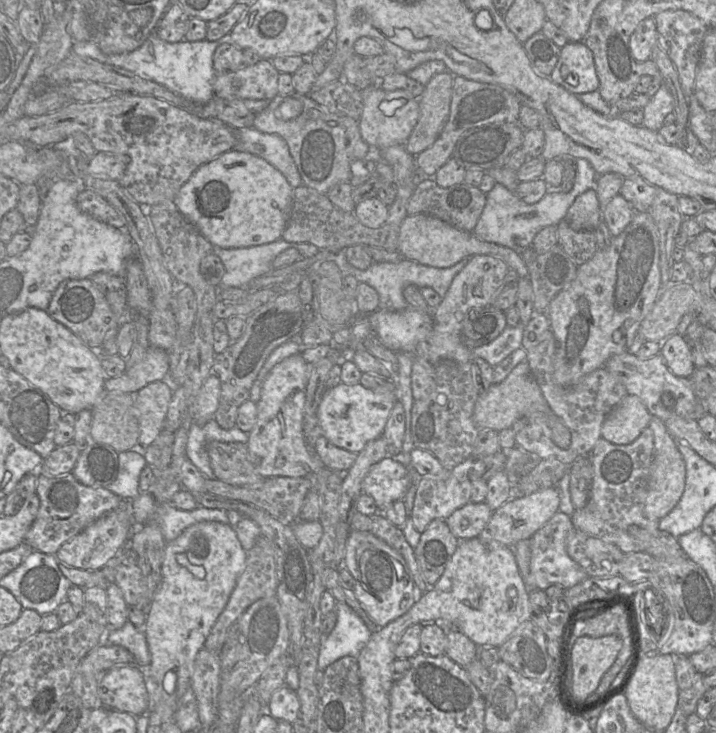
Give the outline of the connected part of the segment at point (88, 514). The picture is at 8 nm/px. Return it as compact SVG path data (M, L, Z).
M72 473L58 477L38 474L36 493L40 499L38 514L25 535L25 543L32 550L55 555L59 548L80 533L102 515L115 510L125 502L104 487L90 487L81 484Z

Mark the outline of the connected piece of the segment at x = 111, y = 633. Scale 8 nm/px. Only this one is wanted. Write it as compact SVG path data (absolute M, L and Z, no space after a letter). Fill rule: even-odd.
M129 621L119 629L109 629L107 626L107 632L102 642L126 648L138 666L148 668L151 663L151 655L144 631L135 628Z

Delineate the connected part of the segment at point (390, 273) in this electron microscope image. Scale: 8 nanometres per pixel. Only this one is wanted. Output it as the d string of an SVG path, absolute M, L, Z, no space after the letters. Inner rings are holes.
M403 258L399 262L374 262L366 270L357 269L342 260L343 273L353 275L358 282L364 282L372 286L379 294L379 308L387 311L398 311L411 307L403 296L403 290L408 285L418 288L430 287L441 298L444 298L454 277L467 265L470 258L464 258L455 265L447 268L438 268L420 264Z

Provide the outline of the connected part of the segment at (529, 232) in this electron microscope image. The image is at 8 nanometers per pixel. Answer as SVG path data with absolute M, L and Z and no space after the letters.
M577 159L577 176L572 189L569 192L550 189L535 204L526 204L504 185L496 183L493 189L486 195L487 202L473 230L473 234L483 241L521 252L526 247L532 246L535 236L544 227L550 225L558 226L562 220L566 219L568 210L575 199L588 189L595 188L597 178L597 173L586 159Z

